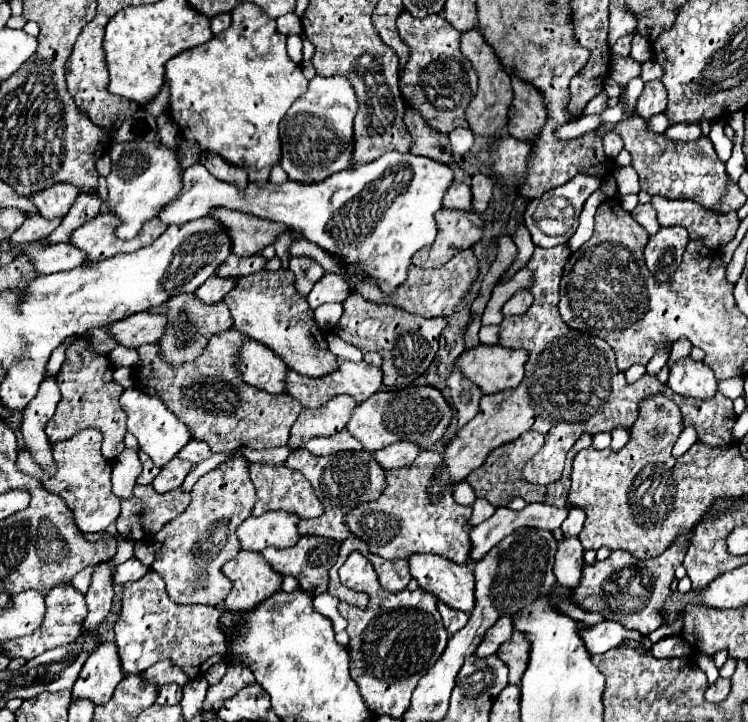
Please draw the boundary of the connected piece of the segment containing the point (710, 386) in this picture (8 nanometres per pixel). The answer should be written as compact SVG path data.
M680 358L670 366L668 386L682 396L708 400L716 392L714 372L704 366L704 362L696 362L692 358Z

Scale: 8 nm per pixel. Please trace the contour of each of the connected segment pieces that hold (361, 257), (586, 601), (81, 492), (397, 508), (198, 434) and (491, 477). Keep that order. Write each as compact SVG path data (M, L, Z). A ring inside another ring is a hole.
M386 152L370 164L362 164L358 168L332 174L318 184L300 184L288 180L280 186L268 182L264 188L258 188L250 182L246 190L238 190L234 184L214 178L202 164L194 164L184 172L184 188L180 190L180 194L174 198L174 202L170 202L170 206L164 206L162 214L158 216L168 226L186 224L190 220L208 216L212 208L228 208L244 214L254 214L258 218L268 218L286 224L288 228L294 228L310 242L322 246L322 250L326 250L328 254L340 256L344 270L348 274L350 274L350 266L358 268L364 272L364 276L376 280L382 294L394 294L394 290L406 280L408 266L412 264L412 256L426 244L434 242L436 238L434 212L442 206L442 196L448 190L452 178L454 172L450 166L444 166L424 156L414 156L410 152L408 154Z
M678 534L676 542L672 542L660 556L652 560L638 560L626 550L614 550L606 560L586 564L582 582L572 592L578 600L578 606L588 612L600 612L604 618L620 622L628 630L636 630L640 634L654 632L662 624L662 606L672 594L670 584L674 580L674 570L684 560L688 540L690 534ZM642 580L646 580L646 586Z
M94 428L80 430L74 438L54 444L52 452L58 466L54 478L44 476L44 472L34 464L32 454L28 450L22 450L18 454L18 470L40 480L42 486L52 494L58 494L66 502L66 506L74 512L76 526L82 532L106 532L108 526L114 524L120 514L120 500L112 494L112 484L110 484L112 462L100 454L100 444L102 444L102 434L98 434L98 430Z
M420 450L416 460L398 470L388 470L388 486L374 502L362 502L350 510L344 518L354 536L368 544L370 554L378 554L386 560L408 558L412 554L440 554L456 564L466 564L470 554L470 526L466 526L472 514L470 506L454 502L452 492L444 494L438 504L430 504L428 484L434 478L434 470L442 464L442 454L432 450Z
M236 328L214 334L208 340L202 356L198 356L194 362L184 362L178 366L160 356L158 344L140 346L136 348L140 362L132 368L134 386L146 394L158 396L164 406L192 430L192 436L206 442L212 452L232 452L240 446L254 450L286 446L302 404L288 394L270 396L242 380L236 368L236 358L246 340L248 336Z
M528 430L524 432L520 438L508 442L508 444L502 444L498 446L496 450L492 450L486 458L486 462L474 470L466 482L474 488L476 496L478 498L486 498L492 506L506 506L512 498L524 498L526 504L532 504L532 502L542 502L542 504L552 504L552 506L558 506L558 508L566 508L568 502L568 492L570 492L570 470L572 470L572 460L574 460L574 452L582 450L582 448L588 448L592 446L592 436L590 434L582 434L578 438L578 442L572 446L570 450L570 456L566 458L566 468L564 468L564 476L562 480L554 482L554 484L548 484L548 486L534 486L534 484L528 484L522 480L522 468L524 464L542 448L544 444L544 436L540 432L534 432L534 430Z

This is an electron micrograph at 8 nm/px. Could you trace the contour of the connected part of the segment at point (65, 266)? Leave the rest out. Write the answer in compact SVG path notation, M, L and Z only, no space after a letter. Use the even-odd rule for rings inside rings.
M32 242L22 248L24 248L24 254L30 256L34 268L40 274L54 274L54 272L72 270L72 268L82 266L86 260L86 254L82 254L82 250L78 250L72 244Z

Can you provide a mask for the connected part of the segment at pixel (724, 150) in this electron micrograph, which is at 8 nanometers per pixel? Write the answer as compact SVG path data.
M724 118L711 122L709 138L713 143L715 152L718 152L718 158L722 162L726 162L730 158L732 142L724 134Z

